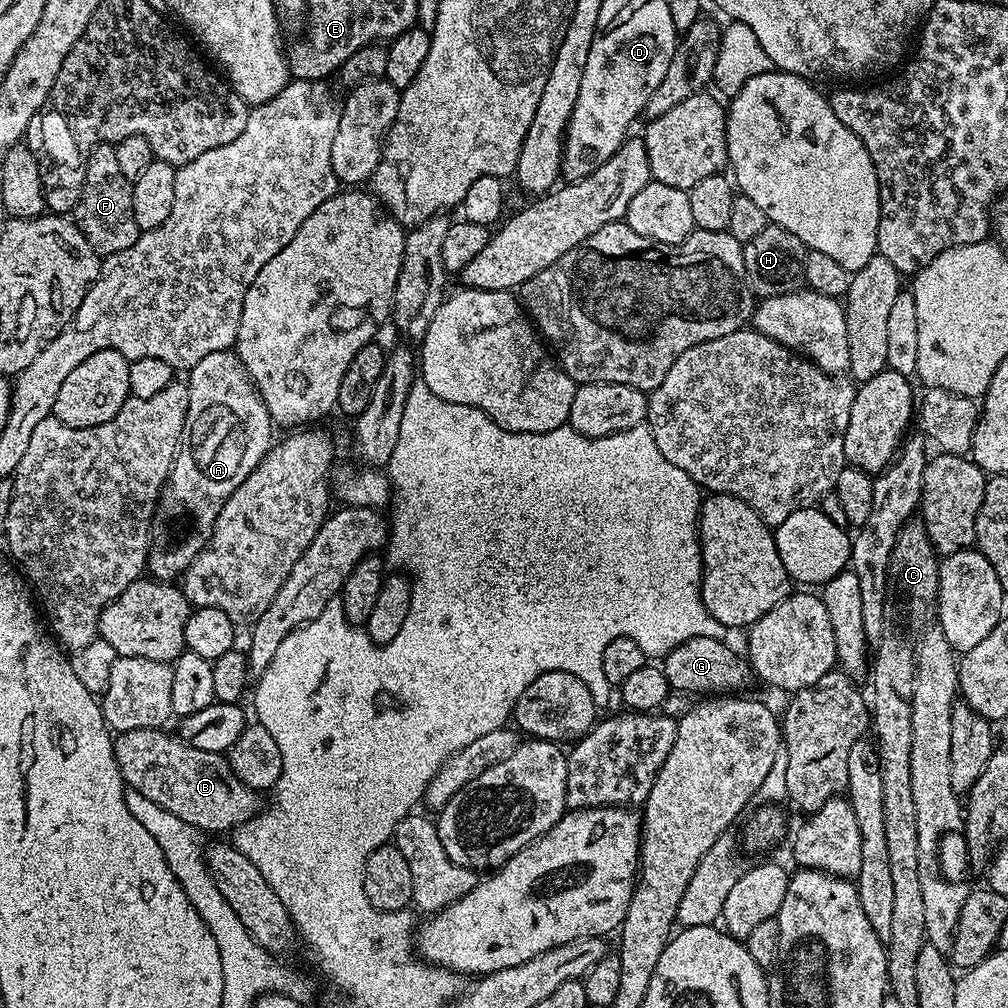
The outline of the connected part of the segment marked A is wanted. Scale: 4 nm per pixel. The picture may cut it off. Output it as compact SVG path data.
M235 351L206 354L206 358L202 358L202 362L195 364L187 373L186 383L186 426L180 439L180 447L176 449L176 460L168 472L168 480L156 500L148 542L146 572L151 579L161 582L172 582L183 577L190 562L194 562L194 558L198 558L200 551L208 545L218 514L230 494L234 494L234 490L238 490L238 486L242 486L242 482L250 478L252 471L260 465L274 443L274 425L270 414Z

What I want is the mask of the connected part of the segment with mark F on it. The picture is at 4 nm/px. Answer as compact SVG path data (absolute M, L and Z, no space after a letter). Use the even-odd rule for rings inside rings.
M97 144L88 156L82 198L74 209L74 223L101 258L130 250L138 242L141 231L138 222L134 222L132 185L118 167L118 154L111 144Z

